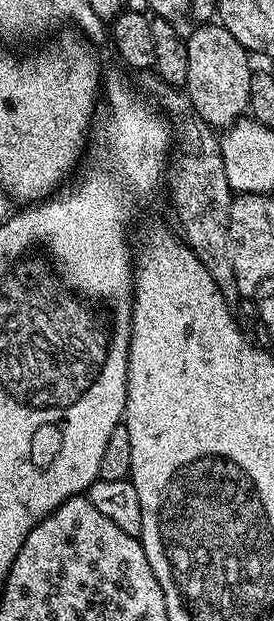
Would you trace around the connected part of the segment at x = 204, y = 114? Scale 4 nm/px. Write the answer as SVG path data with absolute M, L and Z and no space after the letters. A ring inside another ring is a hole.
M219 22L201 23L192 33L187 33L186 39L190 63L183 87L188 101L213 130L223 129L249 111L250 82L254 73L253 66L248 65L250 53Z

